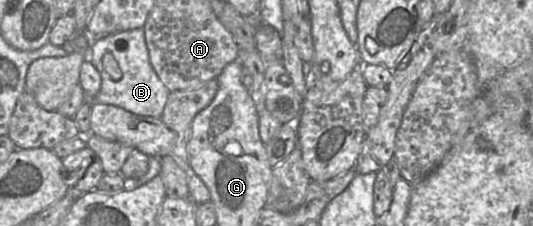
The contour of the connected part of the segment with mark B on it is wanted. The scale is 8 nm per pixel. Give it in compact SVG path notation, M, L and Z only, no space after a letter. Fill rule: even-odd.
M144 26L94 39L91 44L91 63L101 75L97 103L118 106L140 116L161 118L170 91L151 65ZM105 53L113 55L122 71L122 77L117 81L104 68L102 59Z

